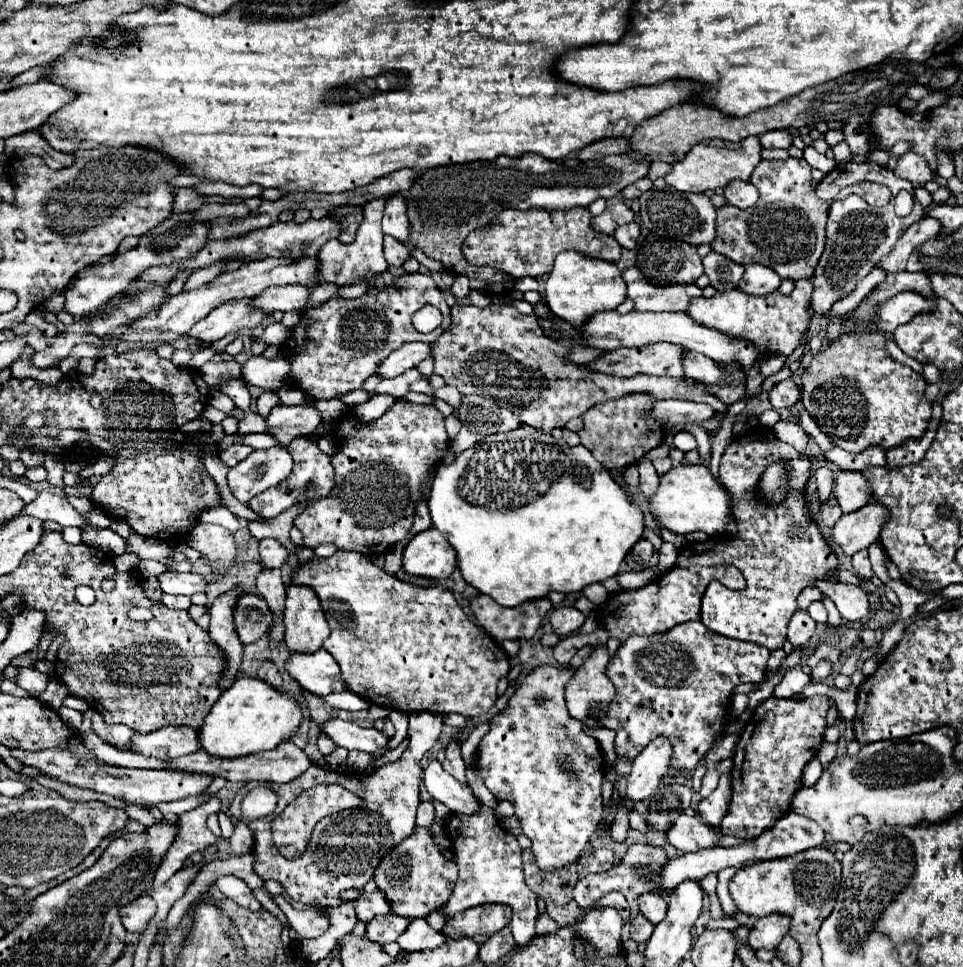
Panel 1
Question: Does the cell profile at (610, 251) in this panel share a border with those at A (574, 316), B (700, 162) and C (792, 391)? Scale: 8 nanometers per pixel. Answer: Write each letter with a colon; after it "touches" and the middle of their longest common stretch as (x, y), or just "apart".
A: touches (582, 255)
B: apart
C: apart

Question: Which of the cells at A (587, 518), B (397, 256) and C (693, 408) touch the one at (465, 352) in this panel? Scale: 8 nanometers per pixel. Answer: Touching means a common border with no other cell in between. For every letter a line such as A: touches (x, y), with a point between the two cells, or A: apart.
A: touches (537, 429)
B: apart
C: touches (689, 400)

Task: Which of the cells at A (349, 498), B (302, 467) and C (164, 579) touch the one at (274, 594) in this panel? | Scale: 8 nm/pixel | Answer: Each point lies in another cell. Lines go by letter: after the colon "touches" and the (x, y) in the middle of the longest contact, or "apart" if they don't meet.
A: apart
B: apart
C: apart

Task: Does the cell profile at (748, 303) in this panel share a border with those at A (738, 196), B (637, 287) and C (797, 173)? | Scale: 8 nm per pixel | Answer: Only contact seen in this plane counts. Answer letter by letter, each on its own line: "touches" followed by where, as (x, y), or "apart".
A: apart
B: touches (691, 300)
C: touches (801, 279)

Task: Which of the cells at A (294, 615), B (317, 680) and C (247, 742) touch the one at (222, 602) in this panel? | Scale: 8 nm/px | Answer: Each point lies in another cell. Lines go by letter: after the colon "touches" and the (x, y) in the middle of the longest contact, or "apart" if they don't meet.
A: apart
B: apart
C: touches (232, 682)

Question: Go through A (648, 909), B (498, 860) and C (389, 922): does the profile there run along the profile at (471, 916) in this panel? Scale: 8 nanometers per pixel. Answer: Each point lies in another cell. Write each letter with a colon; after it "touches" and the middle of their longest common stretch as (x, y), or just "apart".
A: apart
B: touches (486, 904)
C: apart

